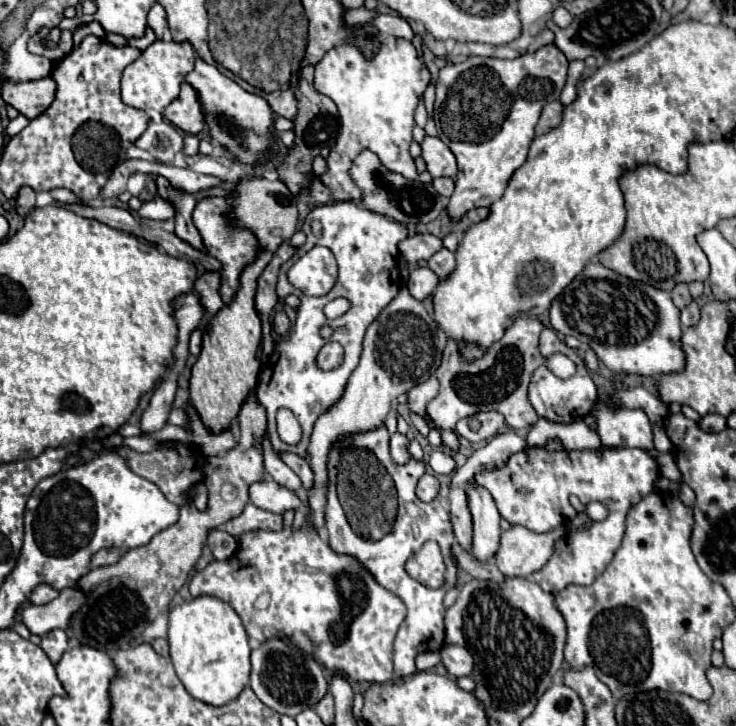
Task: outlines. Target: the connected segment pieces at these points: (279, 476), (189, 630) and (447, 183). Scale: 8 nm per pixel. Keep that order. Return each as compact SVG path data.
M268 432L264 435L262 449L264 467L266 467L266 473L270 475L270 479L274 479L278 485L282 485L282 487L286 487L290 491L300 489L300 485L302 485L300 477L272 451Z
M196 597L188 603L182 603L170 611L170 629L168 629L168 643L170 643L170 659L174 663L176 675L186 687L186 691L208 705L222 707L230 701L234 701L240 691L250 681L250 645L248 635L244 631L244 625L238 617L238 613L222 599L216 597Z
M440 177L440 179L434 179L432 181L434 189L442 195L442 197L450 197L452 191L454 191L454 179L448 179L448 177Z

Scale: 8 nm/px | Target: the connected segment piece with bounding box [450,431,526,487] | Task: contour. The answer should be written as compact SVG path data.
M514 431L496 435L494 439L488 441L486 447L478 449L460 469L454 471L450 485L466 487L466 483L470 481L470 477L474 477L474 473L478 473L478 469L490 469L490 465L502 465L502 461L506 461L510 453L518 453L522 449L526 449L526 439L516 435Z

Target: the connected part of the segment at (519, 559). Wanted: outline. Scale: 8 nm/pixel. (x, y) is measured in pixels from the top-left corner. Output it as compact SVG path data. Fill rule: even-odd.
M518 525L502 531L500 549L496 553L496 567L506 577L530 577L540 571L550 555L554 553L554 543L566 535L566 527L554 529L554 533L530 533Z

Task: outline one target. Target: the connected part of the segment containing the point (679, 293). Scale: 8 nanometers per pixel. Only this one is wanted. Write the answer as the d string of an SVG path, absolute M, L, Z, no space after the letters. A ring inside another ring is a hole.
M682 283L682 285L676 285L676 287L674 287L674 291L672 291L672 301L676 303L676 307L678 307L678 309L684 309L684 307L692 301L692 295L690 295L690 291L688 291L688 285L686 285L686 283Z

